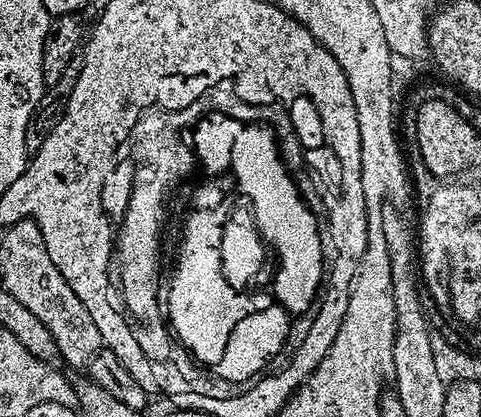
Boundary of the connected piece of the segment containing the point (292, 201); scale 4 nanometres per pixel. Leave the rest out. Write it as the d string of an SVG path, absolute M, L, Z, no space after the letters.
M222 114L215 121L218 128L216 138L199 134L199 156L203 156L205 162L207 156L219 156L219 144L235 144L235 152L231 152L231 156L235 156L235 166L241 166L237 158L241 158L243 152L243 188L251 192L251 200L255 200L255 208L259 208L259 224L263 224L263 232L267 232L267 236L279 244L279 252L283 252L283 260L279 263L279 296L283 296L283 300L279 306L286 312L291 308L312 311L324 278L325 241L318 232L316 213L299 195L299 189L283 163L277 137L270 127Z

